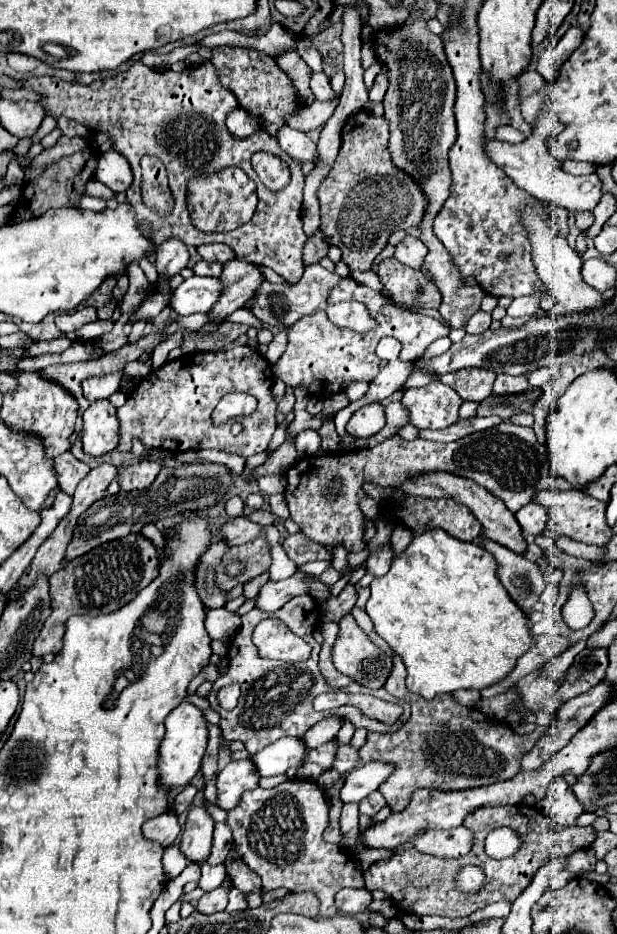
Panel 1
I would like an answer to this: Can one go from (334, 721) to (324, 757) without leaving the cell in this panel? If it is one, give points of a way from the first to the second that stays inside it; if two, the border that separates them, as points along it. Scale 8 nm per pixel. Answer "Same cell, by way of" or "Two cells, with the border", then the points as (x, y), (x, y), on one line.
Two cells, with the border (311, 749), (319, 748), (320, 746), (322, 746), (322, 744), (326, 744), (326, 742), (329, 742), (330, 740), (333, 740), (336, 737)

